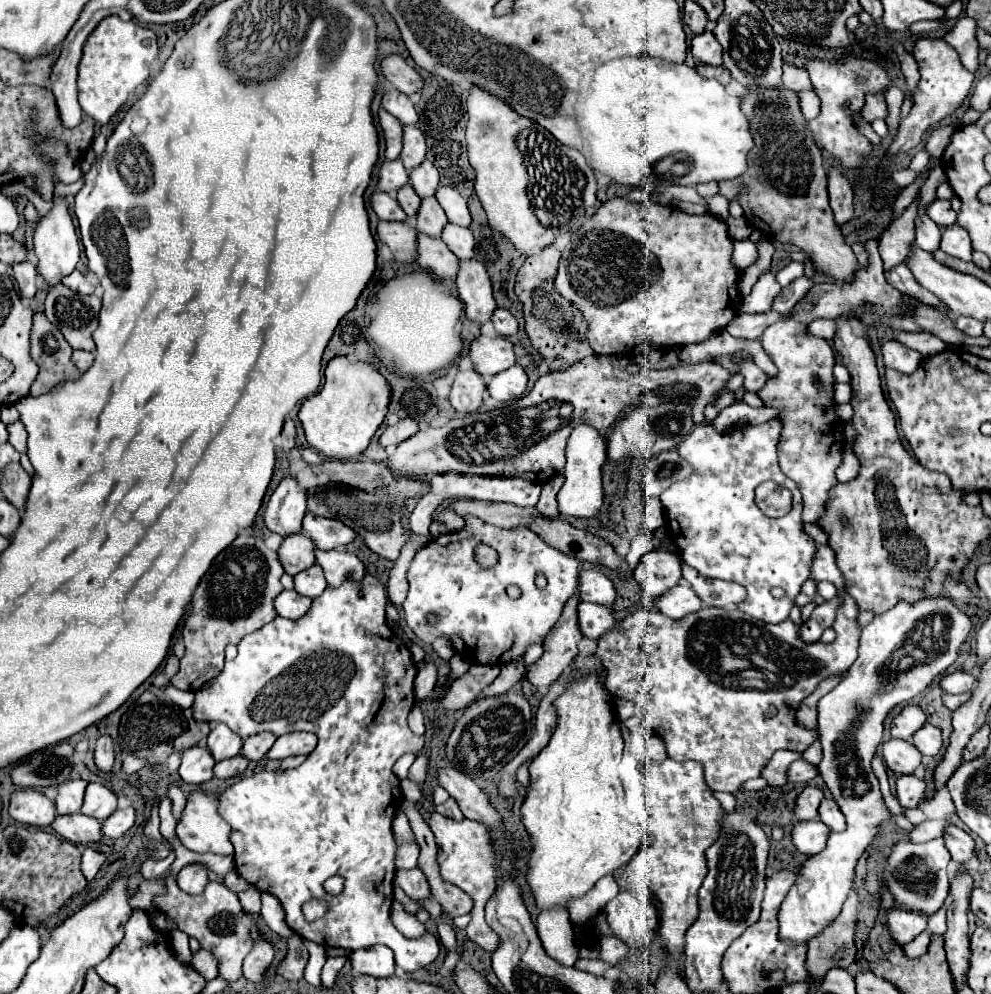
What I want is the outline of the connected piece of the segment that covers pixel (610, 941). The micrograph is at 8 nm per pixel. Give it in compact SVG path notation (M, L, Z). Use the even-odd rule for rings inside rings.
M609 936L601 938L599 958L601 958L603 962L615 966L615 964L619 964L621 960L625 960L625 956L627 956L627 946L625 946L621 940L617 940L617 938L613 938L613 936L611 936L611 938L609 938Z

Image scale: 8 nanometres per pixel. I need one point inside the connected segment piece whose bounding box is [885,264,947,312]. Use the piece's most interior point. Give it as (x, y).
(900, 277)

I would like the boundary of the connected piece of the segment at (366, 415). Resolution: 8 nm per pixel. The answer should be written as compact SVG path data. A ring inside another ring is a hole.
M345 356L333 358L325 368L325 384L311 398L303 400L299 420L307 442L325 458L355 460L381 426L391 398L391 388L377 368L365 362L349 362Z

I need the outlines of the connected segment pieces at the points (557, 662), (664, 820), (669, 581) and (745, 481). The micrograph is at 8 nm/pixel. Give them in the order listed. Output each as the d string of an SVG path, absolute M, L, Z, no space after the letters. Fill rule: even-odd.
M579 594L569 598L561 618L543 642L543 656L529 666L529 682L543 692L571 666L577 656L577 646L583 638L577 622L579 602Z
M647 762L645 802L661 810L661 818L641 818L641 848L615 880L627 890L647 890L661 902L661 938L675 960L685 946L685 930L697 918L697 890L705 878L705 850L721 830L721 804L711 796L697 762Z
M651 550L641 558L635 570L635 578L643 588L645 600L649 604L655 604L667 590L679 584L681 580L679 558L667 550Z
M779 418L755 426L741 426L731 432L719 432L713 424L697 424L685 438L685 442L681 442L681 446L677 448L681 458L685 458L695 468L695 472L661 494L661 502L667 510L667 534L677 546L683 562L699 570L703 576L729 580L729 558L737 562L737 558L753 558L753 554L761 554L761 550L801 550L801 554L805 554L805 546L813 546L815 540L803 530L803 504L799 486L791 478L787 478L777 464L777 444L781 440L781 430L783 424ZM765 480L785 484L793 492L793 510L787 516L769 518L757 508L753 490Z

